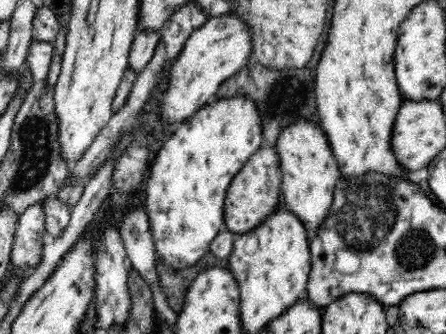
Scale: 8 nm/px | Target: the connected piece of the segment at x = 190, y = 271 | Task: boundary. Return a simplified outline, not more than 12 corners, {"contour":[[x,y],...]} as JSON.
{"contour":[[208,252],[196,264],[173,270],[157,257],[162,293],[178,313],[196,275],[212,267],[228,268],[228,259]]}

